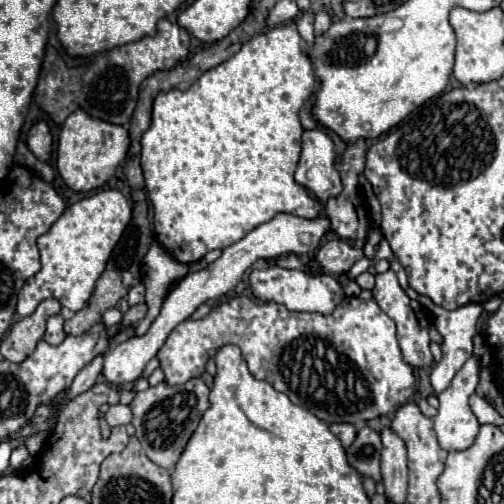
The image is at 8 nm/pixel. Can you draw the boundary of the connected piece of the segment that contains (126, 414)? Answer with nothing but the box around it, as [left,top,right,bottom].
[105,403,133,427]

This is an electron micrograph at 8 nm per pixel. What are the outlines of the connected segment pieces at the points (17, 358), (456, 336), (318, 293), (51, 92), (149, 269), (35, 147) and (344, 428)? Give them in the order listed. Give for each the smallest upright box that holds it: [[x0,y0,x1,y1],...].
[[1,299,61,363],[407,287,483,395],[251,265,345,315],[35,19,189,127],[135,241,189,335],[29,123,53,161],[329,423,357,449]]

